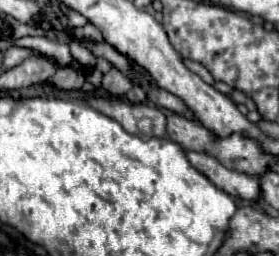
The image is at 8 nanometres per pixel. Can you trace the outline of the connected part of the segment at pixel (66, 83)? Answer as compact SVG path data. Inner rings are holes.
M57 68L57 72L45 80L47 86L51 86L55 90L65 90L65 92L81 90L83 82L85 82L83 72L73 70L73 68Z

